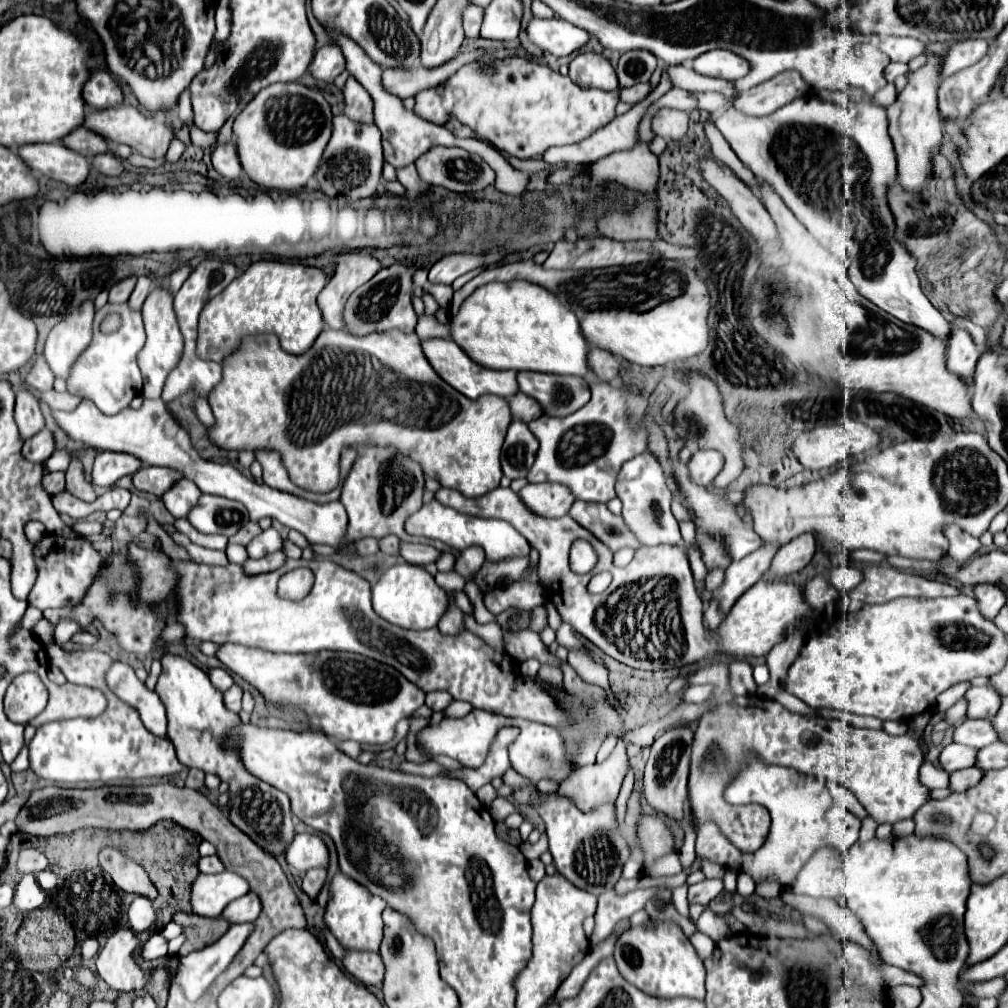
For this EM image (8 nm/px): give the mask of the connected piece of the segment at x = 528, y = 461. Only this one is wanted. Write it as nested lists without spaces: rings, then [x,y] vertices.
[[[513,419],[501,451],[503,475],[507,475],[509,479],[525,477],[531,465],[535,463],[537,449],[539,449],[539,441],[529,431],[527,423],[521,419]]]

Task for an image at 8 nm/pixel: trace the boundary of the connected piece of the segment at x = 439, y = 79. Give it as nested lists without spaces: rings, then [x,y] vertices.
[[[477,49],[477,51],[469,51],[469,53],[459,53],[457,61],[451,61],[449,65],[437,67],[437,69],[425,69],[425,67],[417,67],[413,69],[413,73],[405,73],[405,69],[385,69],[381,75],[381,85],[385,87],[387,93],[405,99],[405,97],[413,97],[415,93],[441,85],[443,81],[447,81],[459,67],[477,61],[485,51]]]

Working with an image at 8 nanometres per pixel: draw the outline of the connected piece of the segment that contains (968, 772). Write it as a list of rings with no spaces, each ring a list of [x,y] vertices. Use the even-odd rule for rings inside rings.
[[[977,767],[953,771],[951,773],[951,789],[953,791],[965,791],[965,789],[977,785],[983,779],[983,775],[985,775],[983,769],[977,769]]]

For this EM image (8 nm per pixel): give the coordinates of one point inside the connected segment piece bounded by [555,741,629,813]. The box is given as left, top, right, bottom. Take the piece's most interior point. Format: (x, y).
(589, 786)

